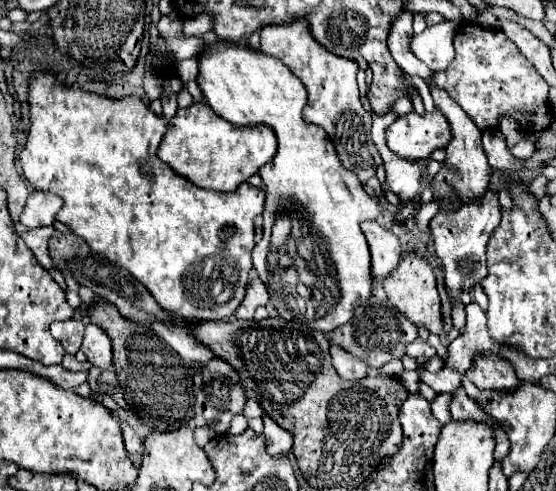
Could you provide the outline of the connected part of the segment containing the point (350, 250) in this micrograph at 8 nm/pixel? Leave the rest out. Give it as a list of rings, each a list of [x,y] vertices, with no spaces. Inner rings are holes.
[[[209,46],[199,60],[199,78],[203,96],[215,114],[223,120],[231,122],[237,128],[243,126],[269,126],[277,136],[277,154],[271,165],[262,166],[259,176],[267,186],[267,202],[263,212],[263,238],[253,248],[253,266],[267,286],[267,292],[273,300],[275,310],[287,322],[301,322],[319,332],[331,332],[343,324],[347,324],[357,306],[365,304],[371,298],[373,290],[373,274],[371,274],[371,254],[367,240],[359,228],[363,220],[375,220],[379,216],[377,198],[369,196],[363,184],[353,176],[353,172],[345,172],[337,154],[333,152],[333,144],[329,144],[329,136],[321,132],[321,128],[313,124],[305,124],[301,112],[305,106],[305,86],[289,68],[281,64],[281,60],[265,56],[263,52],[255,52],[247,46]],[[287,214],[291,220],[291,232],[283,240],[283,244],[273,244],[271,234],[277,218]]]

